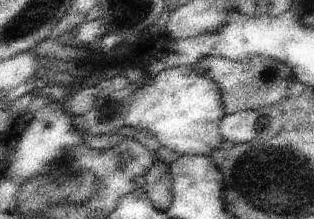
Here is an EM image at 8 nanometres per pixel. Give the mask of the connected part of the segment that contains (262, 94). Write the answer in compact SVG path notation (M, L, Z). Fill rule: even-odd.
M210 56L191 67L196 73L212 79L220 87L226 115L237 111L259 110L279 104L288 97L290 83L294 79L292 69L288 65L264 56L252 57L242 63L220 56Z

